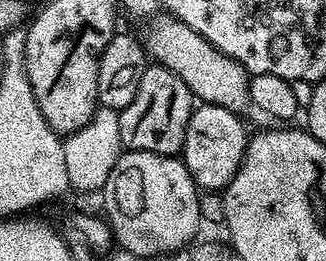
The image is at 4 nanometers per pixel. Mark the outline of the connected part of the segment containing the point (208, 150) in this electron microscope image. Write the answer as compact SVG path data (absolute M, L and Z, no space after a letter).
M209 102L197 105L193 109L190 120L186 124L186 140L182 151L182 161L201 191L222 192L230 184L230 180L234 180L234 176L244 159L250 137L249 131L244 131L244 122L240 118L243 117L237 111L227 110Z

